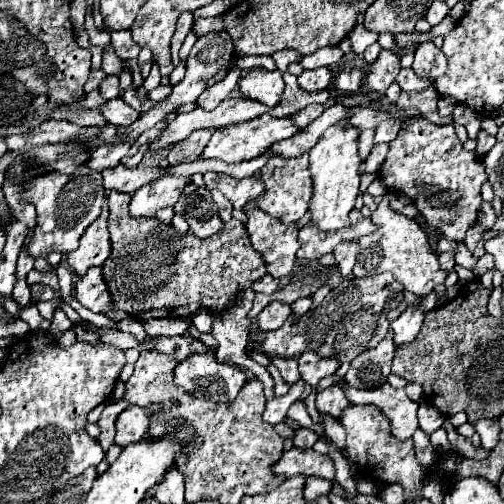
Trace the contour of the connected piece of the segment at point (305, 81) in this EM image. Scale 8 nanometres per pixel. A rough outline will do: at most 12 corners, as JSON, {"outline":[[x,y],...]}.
{"outline":[[328,68],[304,70],[298,84],[306,92],[324,90],[332,80]]}

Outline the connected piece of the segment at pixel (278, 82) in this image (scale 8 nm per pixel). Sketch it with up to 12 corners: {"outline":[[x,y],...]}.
{"outline":[[250,70],[238,82],[246,98],[274,106],[282,98],[280,70]]}

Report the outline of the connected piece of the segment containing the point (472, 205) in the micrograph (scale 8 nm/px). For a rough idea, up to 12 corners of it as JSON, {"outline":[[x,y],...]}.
{"outline":[[412,116],[380,178],[448,240],[488,182],[454,124]]}

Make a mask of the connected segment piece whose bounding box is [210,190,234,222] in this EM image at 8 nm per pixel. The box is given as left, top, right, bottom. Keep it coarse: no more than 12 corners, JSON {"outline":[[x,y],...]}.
{"outline":[[211,190],[220,218],[232,218],[232,204],[218,190]]}

